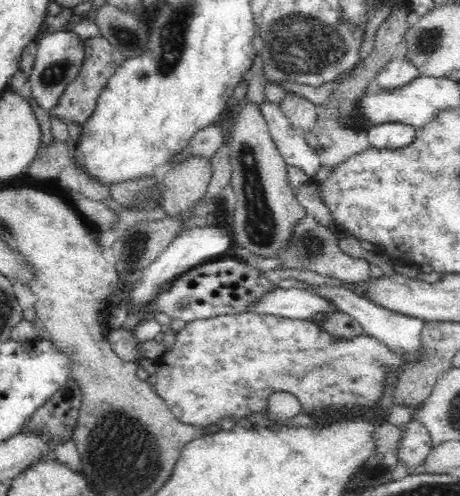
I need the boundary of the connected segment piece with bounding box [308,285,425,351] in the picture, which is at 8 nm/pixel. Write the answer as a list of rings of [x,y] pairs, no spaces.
[[[309,285],[308,291],[330,301],[330,303],[334,303],[334,305],[338,307],[338,310],[352,316],[352,318],[359,322],[362,326],[364,335],[373,336],[373,338],[381,340],[382,343],[387,344],[387,346],[390,346],[392,349],[410,351],[414,350],[414,348],[422,343],[421,331],[425,322],[419,318],[414,318],[406,314],[394,313],[382,306],[377,306],[370,302],[369,299],[361,298],[352,290],[342,288],[342,286],[340,288],[336,288],[336,286],[316,286],[315,288],[311,288],[311,285]]]

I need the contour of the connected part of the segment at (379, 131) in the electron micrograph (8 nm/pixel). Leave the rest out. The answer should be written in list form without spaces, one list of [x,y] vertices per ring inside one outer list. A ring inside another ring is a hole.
[[[401,122],[374,125],[366,133],[369,144],[376,147],[402,147],[415,138],[415,128]]]

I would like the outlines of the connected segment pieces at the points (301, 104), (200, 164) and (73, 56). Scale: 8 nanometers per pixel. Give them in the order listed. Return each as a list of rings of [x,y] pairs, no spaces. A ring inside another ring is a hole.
[[[289,92],[278,105],[296,130],[317,132],[315,129],[317,129],[318,112],[316,106],[308,99]]]
[[[189,156],[172,166],[171,173],[165,175],[165,198],[162,201],[162,208],[169,216],[178,216],[203,198],[210,180],[210,159]]]
[[[72,28],[55,33],[43,33],[37,42],[37,53],[31,73],[28,74],[34,102],[42,112],[49,112],[63,90],[76,78],[84,62],[84,38],[78,38]]]

